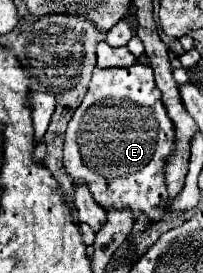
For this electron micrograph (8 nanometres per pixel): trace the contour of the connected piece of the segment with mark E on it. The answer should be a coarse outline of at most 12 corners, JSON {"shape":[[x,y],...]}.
{"shape":[[146,64],[96,68],[64,168],[164,218],[174,124]]}

